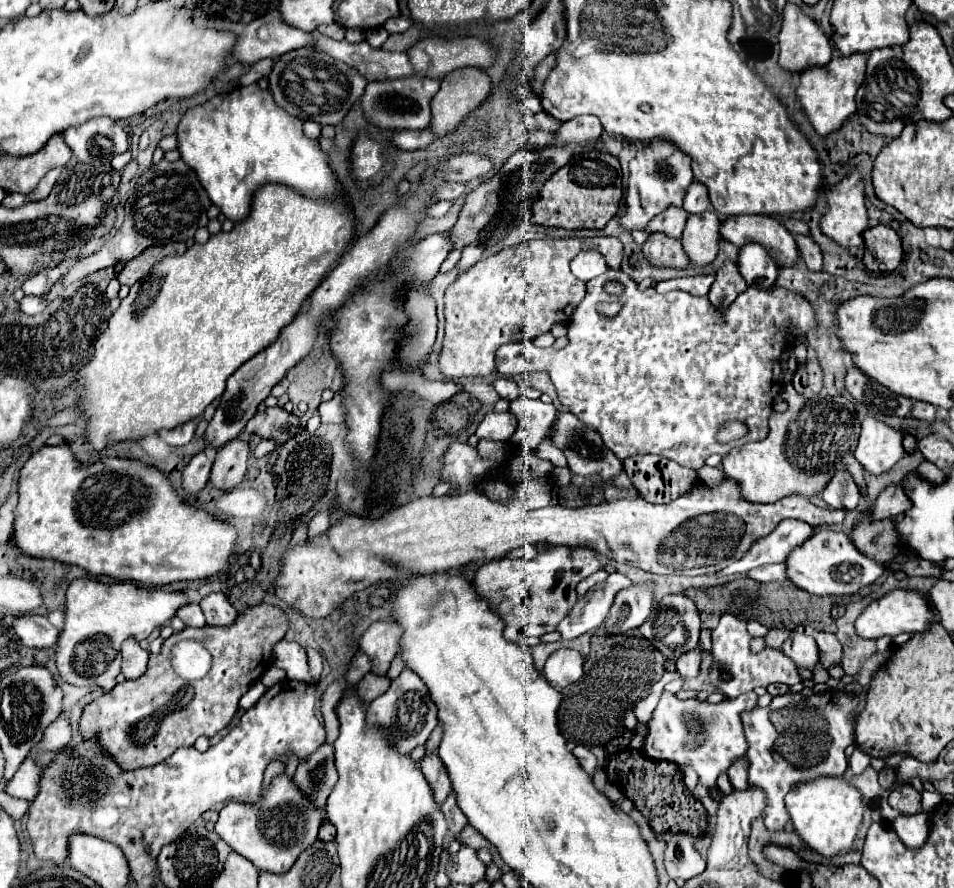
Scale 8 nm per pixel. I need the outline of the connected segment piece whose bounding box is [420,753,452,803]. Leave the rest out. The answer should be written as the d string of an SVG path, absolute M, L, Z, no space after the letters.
M436 753L424 755L424 759L420 761L420 769L422 769L424 777L428 779L432 791L434 791L436 803L444 803L446 797L450 795L450 791L452 791L452 785L450 785L446 767L444 767L444 763L440 761L440 757L438 757Z

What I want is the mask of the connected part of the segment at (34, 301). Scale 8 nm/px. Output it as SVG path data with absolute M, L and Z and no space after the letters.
M24 297L20 301L20 311L26 315L36 315L44 309L44 299L42 297Z

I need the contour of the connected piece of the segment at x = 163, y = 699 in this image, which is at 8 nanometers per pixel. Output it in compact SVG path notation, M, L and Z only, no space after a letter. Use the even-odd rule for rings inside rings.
M258 603L258 605L248 607L242 613L238 613L236 621L228 627L208 627L208 625L202 629L186 627L180 633L174 633L170 639L166 639L162 643L162 651L158 655L150 653L148 669L142 677L138 677L134 681L118 683L112 691L104 693L102 697L94 699L92 703L88 703L84 707L80 721L78 721L80 735L86 741L94 739L100 745L100 749L104 749L124 771L136 771L136 769L158 765L158 763L166 761L178 747L192 747L198 737L214 737L234 717L240 697L272 665L272 647L280 639L284 639L286 631L288 631L288 615L280 607L274 607L268 603ZM184 639L196 639L210 651L212 669L208 671L208 675L204 679L184 681L176 675L176 671L172 667L172 645L176 645Z

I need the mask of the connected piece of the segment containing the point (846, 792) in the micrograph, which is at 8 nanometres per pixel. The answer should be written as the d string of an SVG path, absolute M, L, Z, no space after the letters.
M820 777L818 781L806 781L796 785L786 795L786 809L790 813L792 825L802 837L802 841L816 849L824 857L834 857L852 847L858 827L864 819L866 801L860 791L842 777Z

